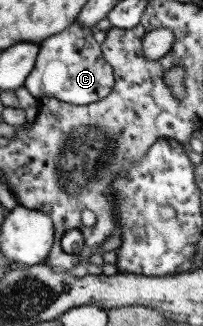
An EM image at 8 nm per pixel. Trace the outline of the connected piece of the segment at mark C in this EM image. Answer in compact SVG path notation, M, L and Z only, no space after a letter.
M75 20L65 30L46 38L40 49L24 87L37 99L45 97L75 104L91 104L106 97L114 85L112 66L103 58L100 44L93 38L96 28L82 27Z

